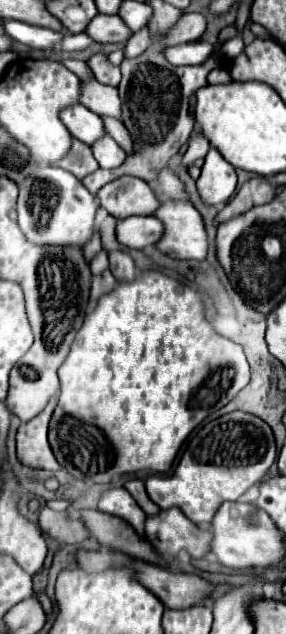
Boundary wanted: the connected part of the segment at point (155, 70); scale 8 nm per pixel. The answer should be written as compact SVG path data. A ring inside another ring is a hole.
M157 40L141 56L121 62L123 80L119 84L119 96L123 104L123 124L141 150L133 156L127 156L125 164L117 170L95 170L93 174L85 176L81 182L93 196L107 182L113 182L127 174L151 182L157 170L167 166L169 158L179 152L179 148L189 140L193 132L195 120L189 112L189 98L207 84L207 74L215 66L173 66L165 60L163 48L167 48L167 44Z

